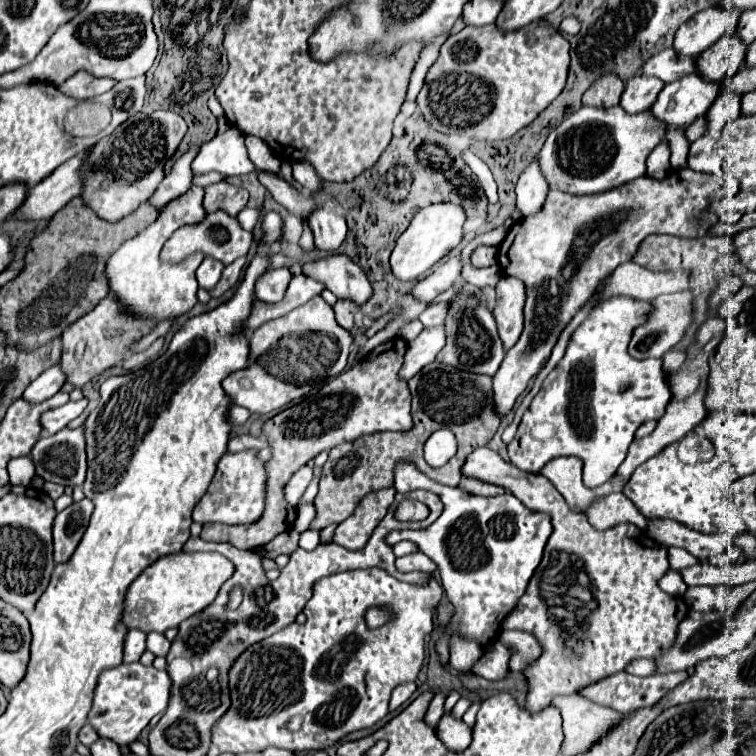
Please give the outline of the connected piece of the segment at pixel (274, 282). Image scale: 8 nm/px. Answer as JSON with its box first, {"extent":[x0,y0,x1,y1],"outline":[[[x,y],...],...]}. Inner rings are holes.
{"extent":[256,266,292,302],"outline":[[[286,266],[284,268],[268,268],[256,280],[256,298],[262,302],[280,302],[284,298],[290,278],[292,278],[292,274]]]}

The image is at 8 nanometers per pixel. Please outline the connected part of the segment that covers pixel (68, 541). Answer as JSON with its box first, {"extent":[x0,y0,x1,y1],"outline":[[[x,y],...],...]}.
{"extent":[54,498,94,562],"outline":[[[84,498],[80,502],[72,502],[66,510],[58,512],[54,520],[54,560],[56,562],[66,562],[72,556],[88,526],[92,510],[94,504],[88,498]]]}

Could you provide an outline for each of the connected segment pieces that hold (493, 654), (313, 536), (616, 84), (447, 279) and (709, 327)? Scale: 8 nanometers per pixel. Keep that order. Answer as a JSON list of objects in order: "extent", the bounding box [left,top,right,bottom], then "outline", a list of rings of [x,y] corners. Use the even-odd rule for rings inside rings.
[{"extent":[472,642,510,680],"outline":[[[494,642],[484,652],[484,656],[472,666],[472,672],[486,680],[500,680],[508,676],[508,670],[510,670],[508,660],[510,660],[510,650],[504,644]]]},{"extent":[300,530,320,550],"outline":[[[306,530],[300,534],[300,546],[306,550],[314,550],[320,544],[320,530]]]},{"extent":[582,74,624,108],"outline":[[[606,74],[600,80],[596,80],[594,86],[590,86],[582,98],[584,106],[596,106],[596,108],[610,108],[620,104],[620,96],[624,92],[624,84],[620,78]]]},{"extent":[412,254,462,300],"outline":[[[456,254],[452,258],[448,258],[446,262],[442,262],[436,272],[432,272],[430,276],[422,278],[420,282],[416,282],[416,286],[412,288],[412,294],[420,300],[434,300],[438,294],[442,294],[444,290],[448,290],[460,276],[462,272],[462,256]]]},{"extent":[694,316,726,346],"outline":[[[718,316],[718,318],[710,318],[710,320],[706,320],[706,322],[698,328],[698,332],[696,332],[696,336],[694,336],[694,342],[696,342],[698,346],[706,346],[708,340],[710,340],[712,336],[716,336],[716,334],[722,334],[724,328],[726,328],[726,320],[722,320],[720,316]]]}]

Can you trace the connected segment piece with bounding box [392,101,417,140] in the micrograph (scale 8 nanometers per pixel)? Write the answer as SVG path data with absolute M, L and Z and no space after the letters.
M405 101L401 106L401 113L399 113L393 123L392 140L394 136L400 136L402 134L402 124L412 116L416 111L416 101Z

